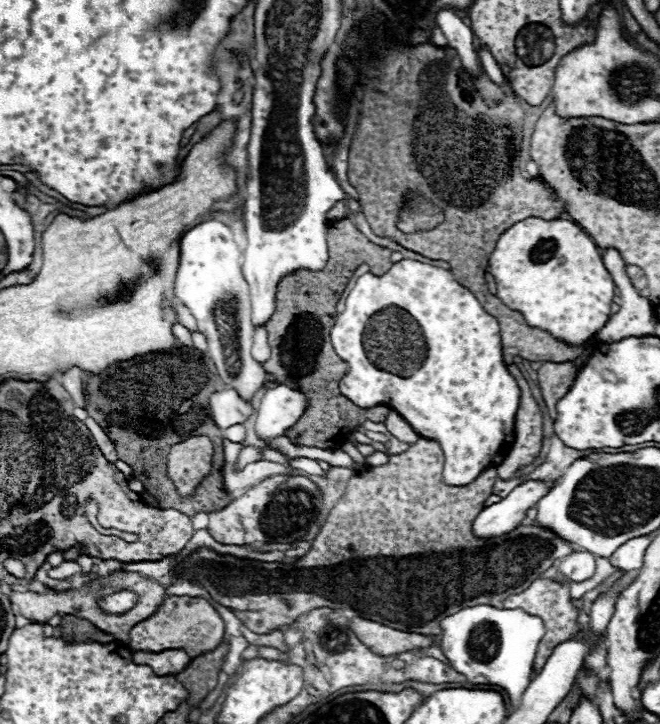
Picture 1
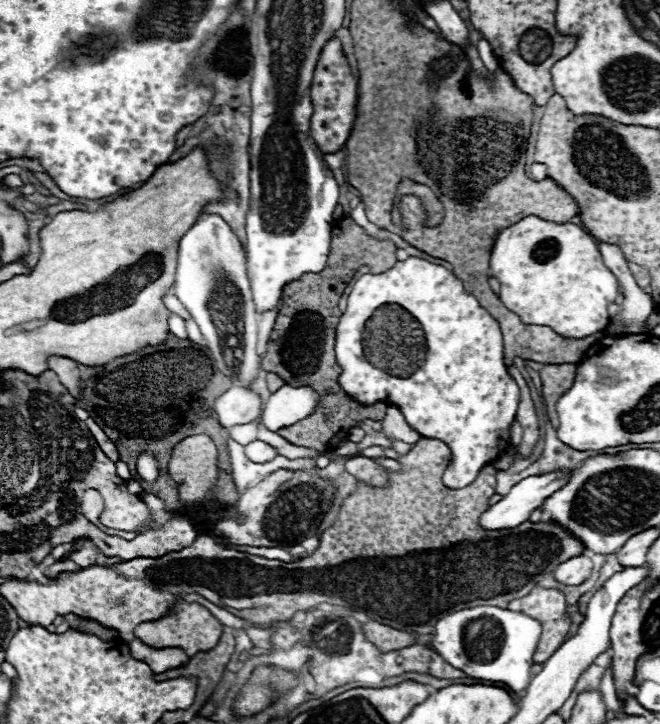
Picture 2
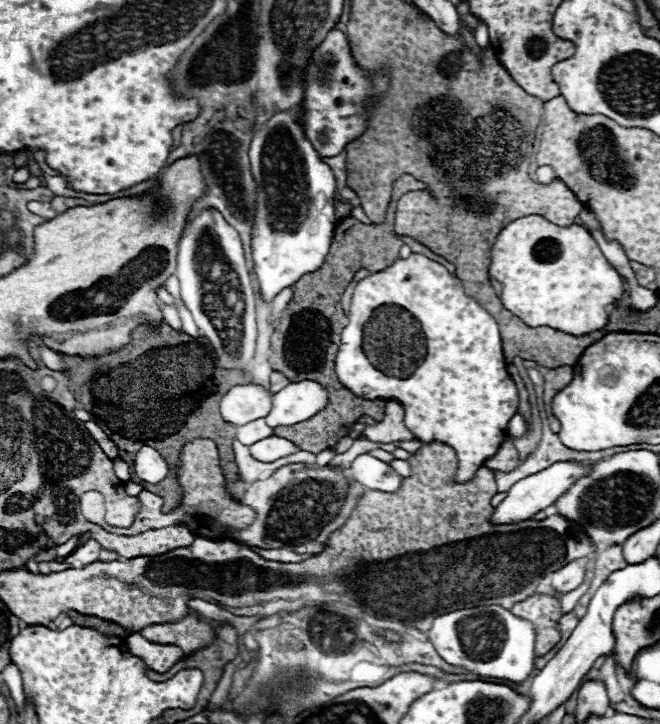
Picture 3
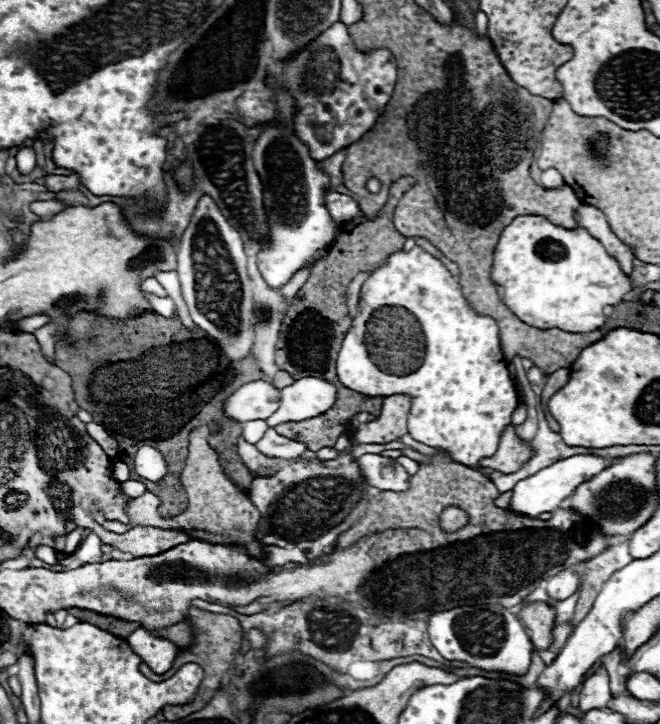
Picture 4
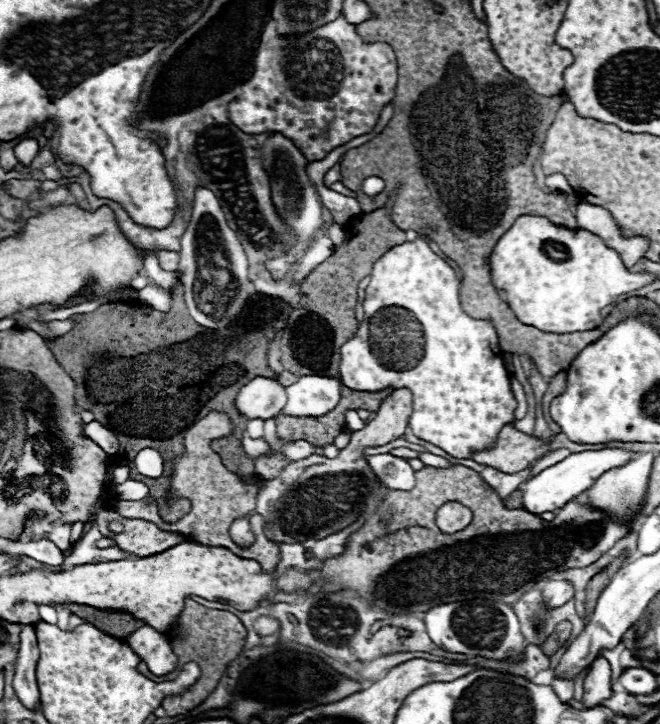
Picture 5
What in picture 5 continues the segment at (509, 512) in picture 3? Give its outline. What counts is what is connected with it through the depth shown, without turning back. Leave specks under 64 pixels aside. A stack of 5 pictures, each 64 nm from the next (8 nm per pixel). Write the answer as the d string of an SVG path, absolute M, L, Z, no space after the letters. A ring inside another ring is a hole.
M604 448L604 450L586 450L586 452L578 452L578 454L570 454L568 458L564 458L562 462L542 470L540 474L536 474L532 480L522 482L518 490L524 492L522 498L522 508L532 512L532 514L542 514L542 512L556 512L560 508L564 508L572 498L580 496L582 492L586 492L588 488L594 486L594 482L608 470L624 466L628 460L636 458L638 452L630 452L624 448Z

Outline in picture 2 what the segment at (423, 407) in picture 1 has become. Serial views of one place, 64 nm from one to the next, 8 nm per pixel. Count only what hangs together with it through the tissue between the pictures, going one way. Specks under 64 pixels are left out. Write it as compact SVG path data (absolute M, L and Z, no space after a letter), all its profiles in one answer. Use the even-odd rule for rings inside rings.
M410 256L382 274L360 276L348 296L348 310L336 328L336 360L342 368L338 382L354 400L376 404L388 398L390 404L402 410L414 432L422 438L438 438L448 444L452 450L450 468L444 472L444 484L448 488L462 488L474 482L478 472L510 446L510 426L516 416L520 390L504 364L500 326L474 296L464 292L462 282L444 266ZM392 304L404 308L412 318L408 320L404 310L376 314L378 308ZM390 360L394 368L386 370L386 362Z

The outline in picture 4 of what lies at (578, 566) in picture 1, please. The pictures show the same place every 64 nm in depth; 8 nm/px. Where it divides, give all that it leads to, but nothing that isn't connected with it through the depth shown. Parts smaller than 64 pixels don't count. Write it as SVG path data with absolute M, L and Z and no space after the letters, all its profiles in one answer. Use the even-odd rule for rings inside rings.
M568 568L562 574L550 578L548 580L548 586L546 586L548 596L554 598L554 600L566 600L576 590L578 590L578 576L576 576L574 568Z

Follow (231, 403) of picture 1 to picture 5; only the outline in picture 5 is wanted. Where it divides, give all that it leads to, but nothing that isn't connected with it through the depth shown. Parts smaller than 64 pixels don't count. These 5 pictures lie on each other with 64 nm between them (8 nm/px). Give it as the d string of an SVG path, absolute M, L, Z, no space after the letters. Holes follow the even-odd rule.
M258 376L240 388L236 398L236 408L246 418L272 418L286 404L286 386L278 378Z

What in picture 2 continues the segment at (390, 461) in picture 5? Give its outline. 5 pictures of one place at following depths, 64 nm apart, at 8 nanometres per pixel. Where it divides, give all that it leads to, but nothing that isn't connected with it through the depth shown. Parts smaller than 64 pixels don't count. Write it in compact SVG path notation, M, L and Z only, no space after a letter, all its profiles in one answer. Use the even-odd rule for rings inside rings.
M356 456L346 462L346 470L360 482L370 486L388 486L388 474L386 468L376 464L372 458Z

